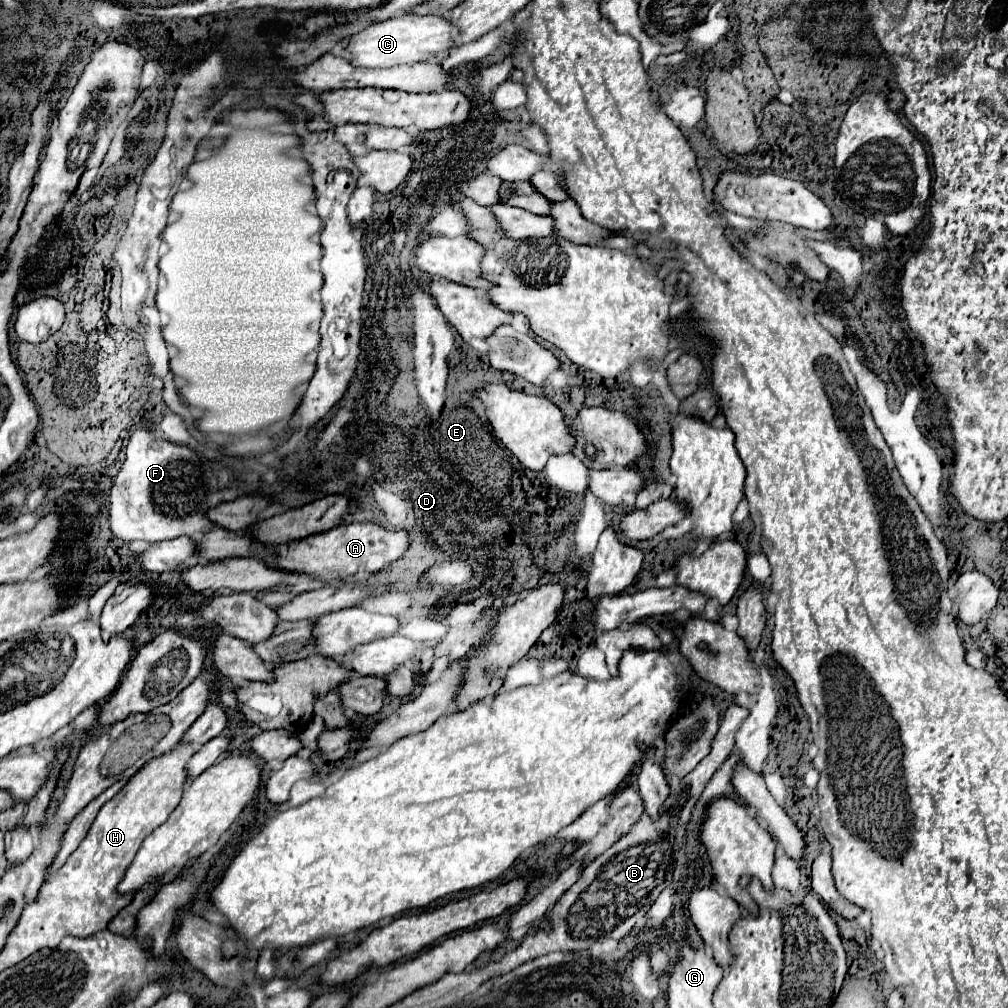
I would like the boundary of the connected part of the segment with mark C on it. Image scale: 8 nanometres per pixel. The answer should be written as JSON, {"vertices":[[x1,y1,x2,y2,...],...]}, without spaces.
{"vertices":[[401,15,391,17,387,21,373,23,365,27,363,31,351,35,345,39,345,59,355,67,391,67,391,65,411,65,419,61,427,61,443,51,447,51,447,43,451,41,451,35,455,35,455,27,447,23,443,17,435,15]]}

